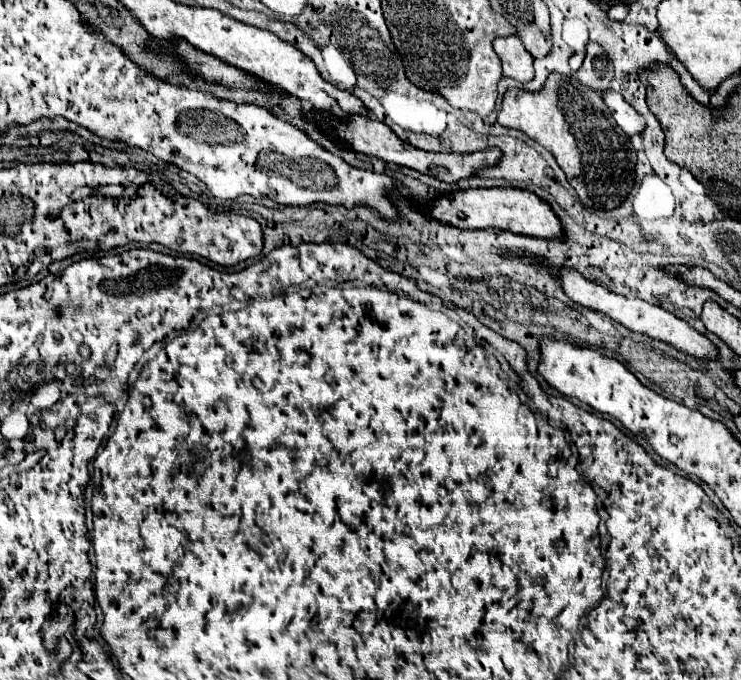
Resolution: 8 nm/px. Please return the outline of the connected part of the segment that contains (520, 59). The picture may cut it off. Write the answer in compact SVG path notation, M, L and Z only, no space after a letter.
M515 35L493 39L493 49L501 59L505 77L513 77L521 83L533 79L533 57L527 53L527 49Z

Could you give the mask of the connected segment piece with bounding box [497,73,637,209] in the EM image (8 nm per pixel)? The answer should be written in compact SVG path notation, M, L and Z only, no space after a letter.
M551 73L541 93L507 89L501 111L497 113L497 123L509 129L519 129L549 149L565 171L567 181L577 191L581 203L587 207L613 209L625 201L633 187L637 157L629 143L629 135L625 135L613 121L601 93L581 85L575 77Z

